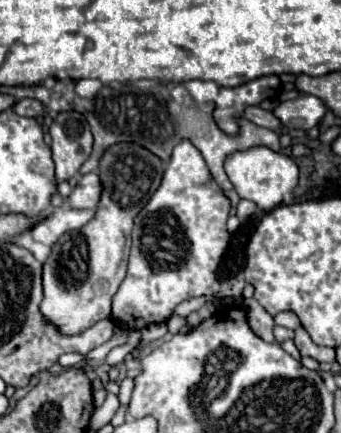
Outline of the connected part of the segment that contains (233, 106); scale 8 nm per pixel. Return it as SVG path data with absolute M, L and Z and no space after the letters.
M277 75L259 77L239 87L221 87L213 109L215 123L223 133L237 135L239 133L237 119L243 117L243 111L249 105L261 105L265 99L275 97L279 93L279 87L281 81Z

